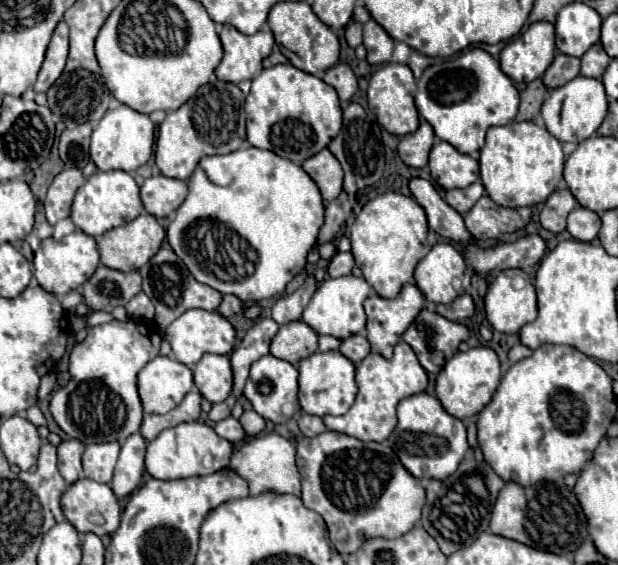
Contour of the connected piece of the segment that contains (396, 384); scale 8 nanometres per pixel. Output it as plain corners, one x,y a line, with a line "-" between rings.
399,341
395,347
395,353
391,359
385,359
377,353
369,353
355,371
355,383
357,383
357,397
353,407
341,415
341,417
323,417
327,429
337,431
337,433
345,433
351,435
359,441
385,441
389,437
389,433
395,429
397,425
397,415
395,415
395,407
401,399
421,393
427,387
427,373
425,369
419,365
419,359
415,357
413,349
405,343

